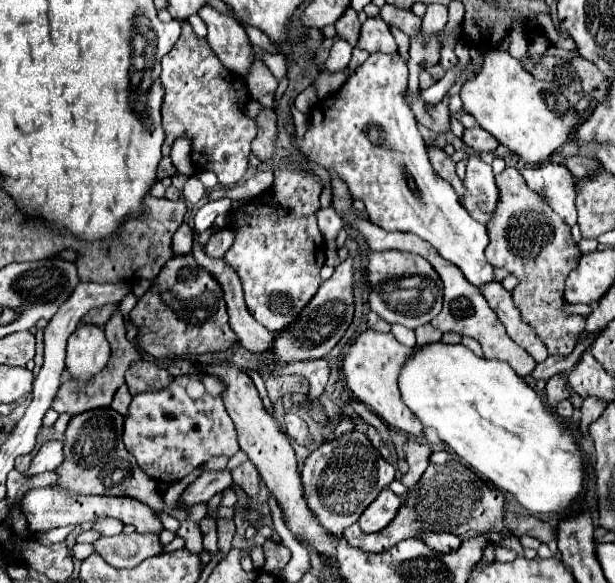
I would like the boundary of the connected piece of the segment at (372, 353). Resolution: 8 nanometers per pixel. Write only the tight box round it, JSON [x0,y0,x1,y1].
[343,329,423,437]

